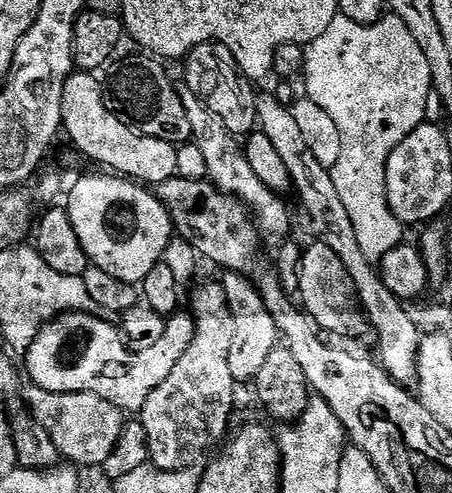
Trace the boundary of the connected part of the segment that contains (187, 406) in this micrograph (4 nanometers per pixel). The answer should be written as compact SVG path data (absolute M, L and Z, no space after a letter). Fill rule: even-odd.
M218 280L198 285L190 290L192 293L189 312L195 318L195 334L189 343L189 351L185 351L185 355L177 359L177 367L173 367L173 371L169 371L169 377L153 391L153 395L149 395L149 399L145 399L145 407L141 411L141 420L147 436L148 458L161 471L181 471L198 466L198 461L206 455L207 448L215 444L218 446L228 436L227 424L230 423L231 412L235 409L237 383L233 375L229 375L227 366L229 347L235 342L233 315L227 306L223 286Z

